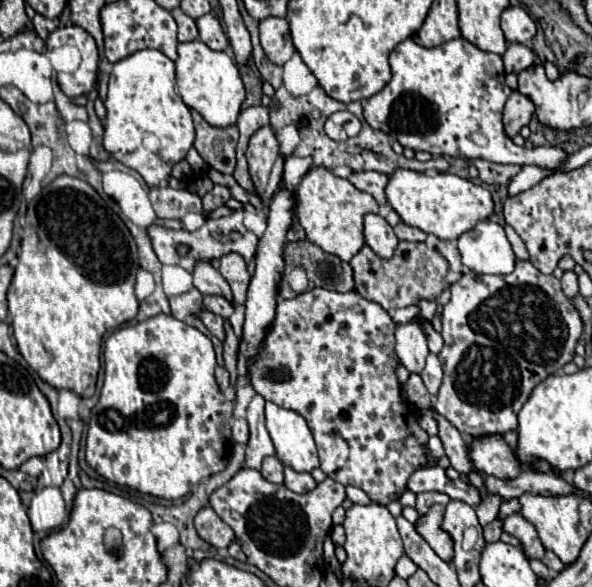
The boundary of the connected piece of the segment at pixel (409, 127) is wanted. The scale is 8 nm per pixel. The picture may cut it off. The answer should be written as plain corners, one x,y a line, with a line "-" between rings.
462,37
432,49
406,39
390,53
390,69
390,83
366,101
364,119
370,127
400,141
402,147
442,157
486,159
502,165
536,165
542,169
560,169
570,157
562,147
518,147
504,135
502,111
512,89
504,83
500,55
480,51

